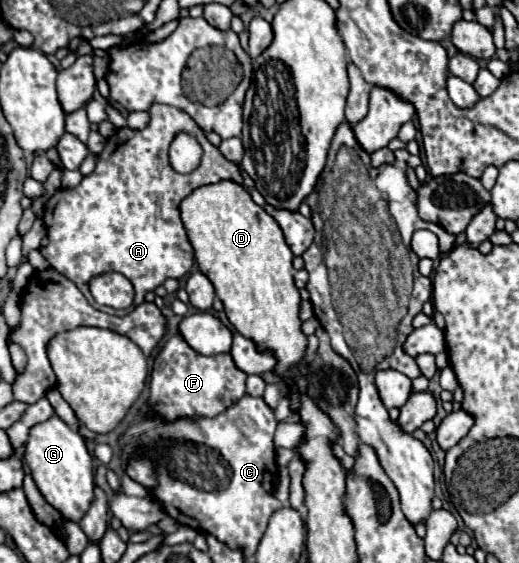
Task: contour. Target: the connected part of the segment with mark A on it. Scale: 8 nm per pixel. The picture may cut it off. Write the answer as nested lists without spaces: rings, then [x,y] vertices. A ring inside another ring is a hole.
[[[153,105],[149,109],[149,115],[151,115],[151,121],[149,121],[147,129],[135,131],[135,129],[125,127],[125,129],[119,129],[113,137],[109,137],[105,149],[97,157],[97,165],[95,165],[93,173],[83,177],[83,181],[77,187],[73,187],[73,189],[57,189],[51,195],[51,199],[47,201],[45,213],[43,213],[43,223],[45,223],[45,229],[47,229],[49,243],[45,247],[39,247],[41,255],[51,263],[53,269],[57,269],[67,279],[75,281],[79,291],[87,297],[87,301],[95,309],[101,309],[101,307],[95,303],[95,299],[91,297],[91,291],[89,291],[89,279],[93,275],[117,271],[117,273],[125,275],[133,283],[133,287],[135,287],[135,301],[133,301],[133,305],[129,309],[121,309],[121,311],[109,309],[107,313],[111,313],[111,315],[127,315],[133,307],[137,307],[143,301],[147,291],[153,291],[155,287],[163,285],[163,281],[169,279],[169,277],[181,279],[193,267],[193,259],[195,259],[193,257],[193,247],[189,243],[187,231],[185,231],[185,227],[181,223],[181,217],[179,217],[179,203],[193,189],[209,185],[209,183],[219,183],[219,181],[225,181],[225,179],[243,185],[243,177],[241,177],[239,165],[227,161],[219,153],[219,149],[213,147],[207,141],[205,133],[199,129],[199,125],[185,111],[169,107],[169,105]],[[179,131],[193,133],[203,143],[203,151],[205,151],[205,155],[201,159],[201,165],[189,175],[181,175],[181,173],[173,171],[171,165],[169,165],[169,157],[167,157],[169,141]],[[159,173],[163,175],[161,177],[163,181],[161,181],[159,217],[157,217],[157,183],[159,183]]]

